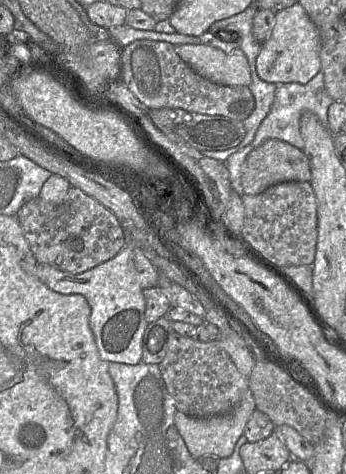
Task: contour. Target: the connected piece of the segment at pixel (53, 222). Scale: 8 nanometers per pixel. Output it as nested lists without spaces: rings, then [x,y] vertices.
[[[70,187],[63,202],[57,206],[44,203],[38,197],[31,199],[22,205],[16,217],[37,261],[70,273],[78,274],[94,268],[113,258],[125,247],[125,234],[116,216],[77,187]]]

